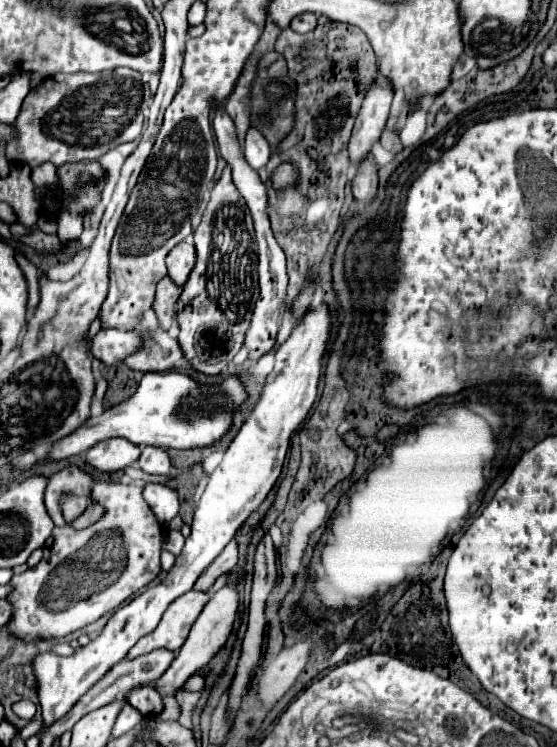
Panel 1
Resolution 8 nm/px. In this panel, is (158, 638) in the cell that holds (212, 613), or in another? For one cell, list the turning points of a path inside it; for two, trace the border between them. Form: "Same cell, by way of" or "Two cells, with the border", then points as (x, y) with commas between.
Two cells, with the border (177, 652), (185, 643), (198, 615), (201, 614), (206, 603), (209, 602), (210, 595)

